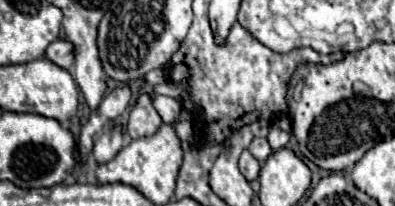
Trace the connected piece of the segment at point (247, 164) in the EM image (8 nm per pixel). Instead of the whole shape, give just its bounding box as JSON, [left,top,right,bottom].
[238,150,260,182]

